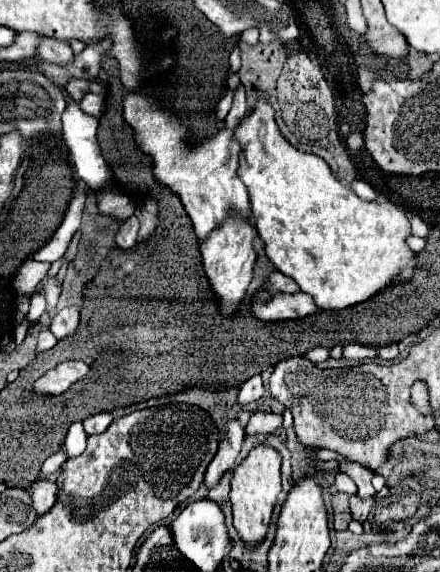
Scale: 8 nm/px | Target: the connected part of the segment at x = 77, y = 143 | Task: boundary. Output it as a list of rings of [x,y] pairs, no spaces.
[[[60,86],[64,98],[66,98],[66,110],[62,114],[62,124],[64,124],[64,132],[62,132],[62,138],[70,150],[70,156],[72,156],[72,162],[74,162],[74,168],[76,168],[76,176],[82,178],[92,190],[104,190],[112,184],[112,174],[110,174],[110,168],[106,166],[104,158],[100,156],[100,148],[98,148],[98,140],[96,140],[96,132],[98,132],[98,122],[100,122],[100,116],[92,116],[92,114],[86,114],[78,108],[78,104],[70,98],[70,94],[66,92],[64,86]]]

